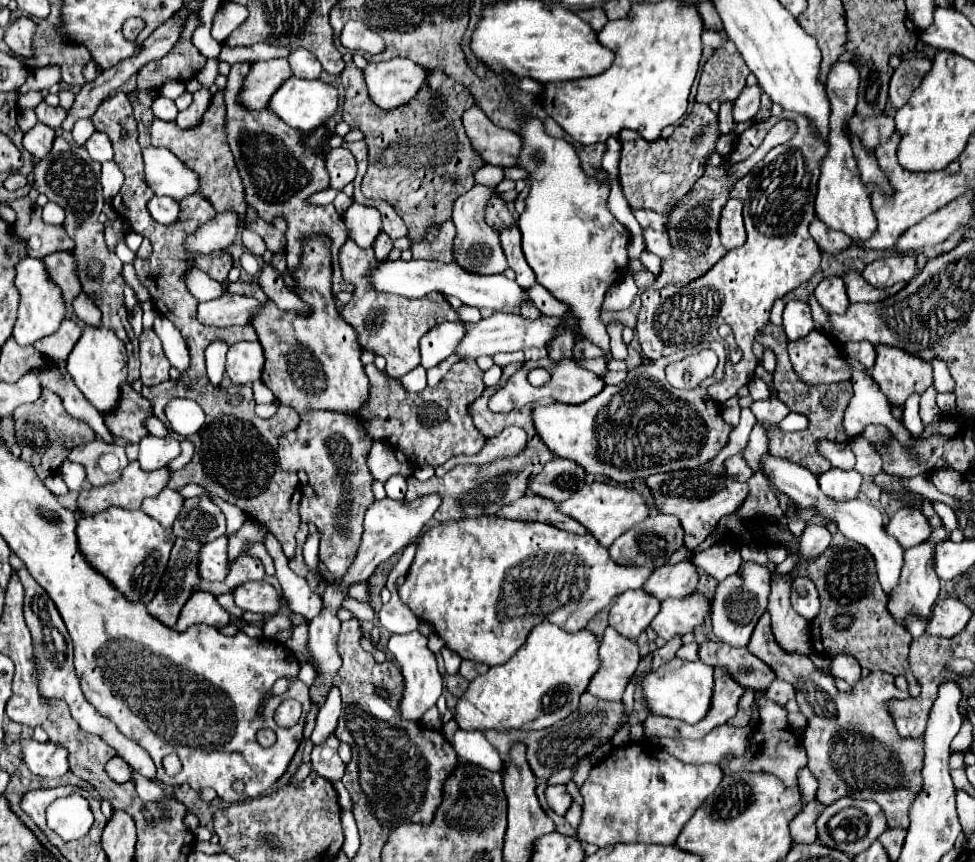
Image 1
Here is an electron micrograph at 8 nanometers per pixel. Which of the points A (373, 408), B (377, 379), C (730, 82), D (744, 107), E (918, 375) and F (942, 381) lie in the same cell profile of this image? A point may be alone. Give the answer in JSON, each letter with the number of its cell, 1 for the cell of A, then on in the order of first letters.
{"A":1,"B":1,"C":2,"D":3,"E":4,"F":5}

